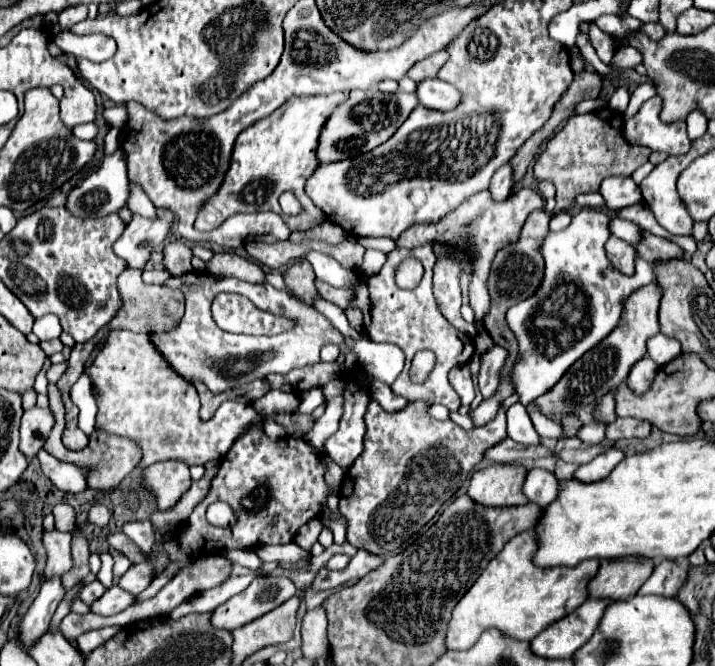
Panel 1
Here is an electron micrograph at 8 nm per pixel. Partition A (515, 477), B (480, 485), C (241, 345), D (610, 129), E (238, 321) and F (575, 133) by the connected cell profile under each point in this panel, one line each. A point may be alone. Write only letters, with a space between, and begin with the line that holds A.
A B
C
D F
E

